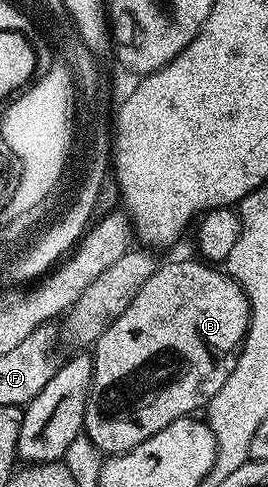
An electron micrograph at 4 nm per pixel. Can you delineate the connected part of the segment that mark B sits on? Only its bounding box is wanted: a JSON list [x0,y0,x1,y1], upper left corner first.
[83,259,251,456]

